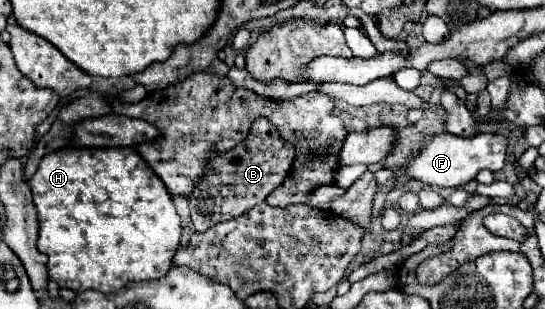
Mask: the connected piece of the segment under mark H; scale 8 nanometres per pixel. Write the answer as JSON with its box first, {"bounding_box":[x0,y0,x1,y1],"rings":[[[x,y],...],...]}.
{"bounding_box":[29,148,181,292],"rings":[[[61,148],[55,150],[51,154],[47,154],[37,172],[31,176],[29,180],[31,192],[33,192],[33,200],[39,212],[39,240],[37,240],[37,248],[49,256],[47,262],[47,270],[49,270],[49,278],[57,282],[57,286],[61,288],[71,288],[75,292],[83,292],[83,290],[97,290],[97,292],[115,292],[119,288],[123,288],[129,282],[141,282],[141,280],[159,280],[161,276],[167,274],[167,270],[173,264],[173,256],[179,248],[179,240],[181,240],[181,220],[179,214],[175,212],[171,194],[167,192],[165,184],[161,182],[161,178],[145,164],[145,160],[141,158],[141,154],[137,154],[135,148]]]}

